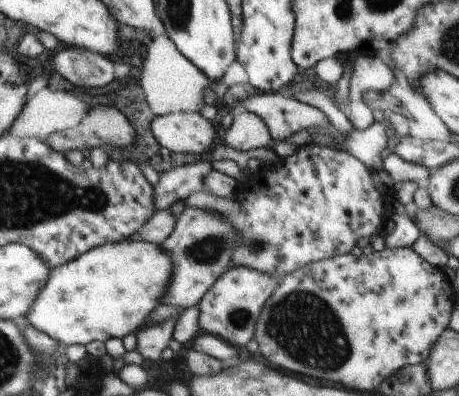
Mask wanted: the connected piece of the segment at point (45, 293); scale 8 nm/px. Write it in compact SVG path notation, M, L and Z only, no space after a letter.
M131 240L106 243L83 253L81 257L65 265L51 268L41 293L37 293L37 299L33 301L29 313L24 316L37 331L56 338L57 343L67 348L73 344L87 345L97 340L105 343L113 337L123 339L147 325L151 312L163 305L161 297L165 297L165 289L171 277L173 277L173 257L169 257L169 253L165 253L160 244Z

